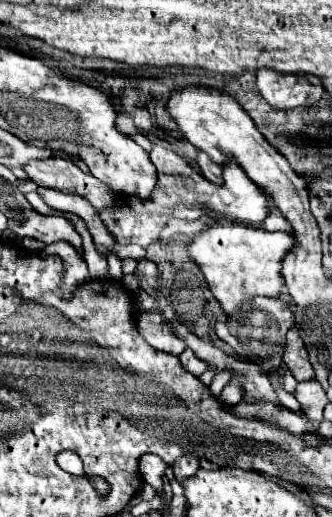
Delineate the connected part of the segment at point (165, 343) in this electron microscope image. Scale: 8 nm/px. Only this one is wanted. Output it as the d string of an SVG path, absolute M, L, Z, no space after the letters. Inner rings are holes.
M144 311L140 315L138 331L144 337L144 341L156 351L180 355L186 349L184 341L180 337L176 337L168 325L162 325L160 313L156 313L156 311Z

